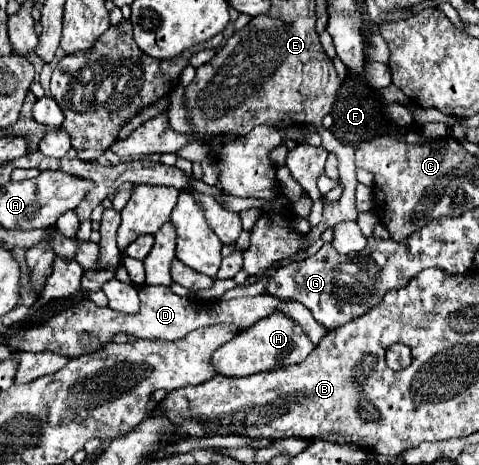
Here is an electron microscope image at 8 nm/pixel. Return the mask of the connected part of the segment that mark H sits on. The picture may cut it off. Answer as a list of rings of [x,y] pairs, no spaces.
[[[275,312],[267,318],[263,318],[261,322],[257,322],[255,326],[251,326],[249,330],[239,332],[223,348],[215,350],[215,354],[211,358],[211,364],[215,366],[217,374],[227,376],[227,378],[251,376],[251,374],[257,374],[257,372],[279,370],[279,368],[285,368],[285,366],[291,366],[291,364],[299,364],[311,354],[313,348],[315,348],[315,344],[307,338],[307,334],[303,334],[299,324],[289,320],[285,314]]]

